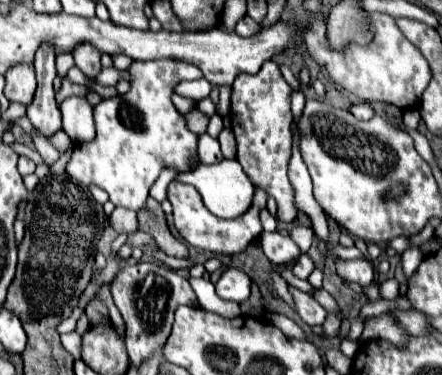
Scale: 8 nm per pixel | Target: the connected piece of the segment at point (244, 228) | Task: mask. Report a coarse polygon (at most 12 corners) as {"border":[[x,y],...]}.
{"border":[[169,185],[173,223],[203,251],[233,255],[263,231],[268,194],[255,187],[239,219],[211,217],[197,189]]}

